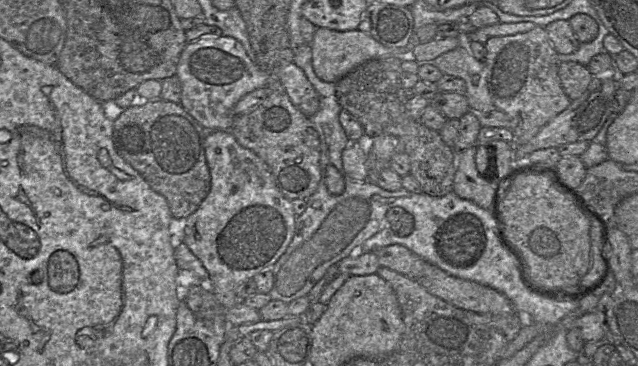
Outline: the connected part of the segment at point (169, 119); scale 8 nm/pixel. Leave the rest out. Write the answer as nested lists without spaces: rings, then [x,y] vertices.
[[[141,100],[113,121],[113,143],[117,153],[168,202],[174,218],[193,214],[211,187],[205,158],[207,131],[180,105],[162,100]]]

